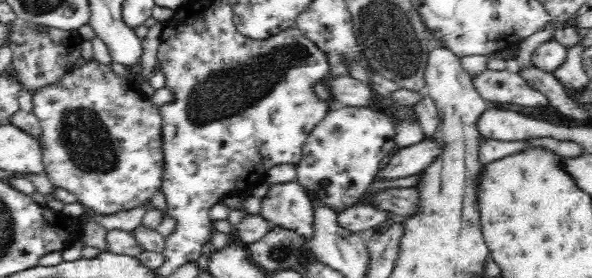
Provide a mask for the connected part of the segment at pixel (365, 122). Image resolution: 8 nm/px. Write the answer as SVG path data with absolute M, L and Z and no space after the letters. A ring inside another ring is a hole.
M336 105L322 121L308 134L304 142L302 157L296 164L296 181L305 192L313 191L321 201L336 213L359 203L368 186L375 181L382 165L394 153L396 128L393 117L386 111L373 107L352 107Z

